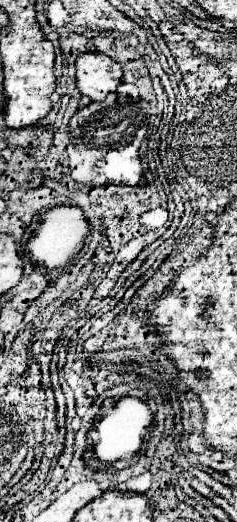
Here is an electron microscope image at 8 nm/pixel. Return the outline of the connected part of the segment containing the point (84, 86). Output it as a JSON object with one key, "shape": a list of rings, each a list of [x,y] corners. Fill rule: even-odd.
{"shape":[[[87,52],[81,54],[75,62],[77,66],[77,88],[83,96],[89,96],[93,102],[105,100],[107,94],[115,92],[121,84],[121,66],[101,54],[101,52]]]}

